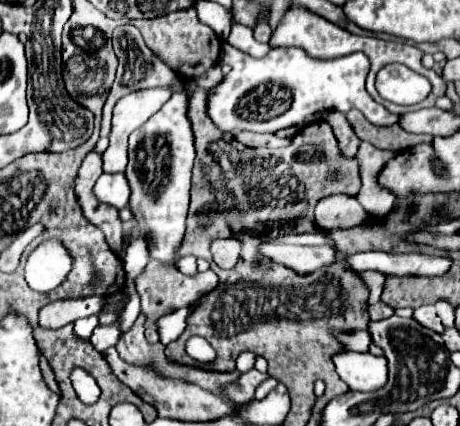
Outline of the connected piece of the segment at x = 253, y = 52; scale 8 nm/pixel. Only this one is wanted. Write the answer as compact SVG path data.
M234 22L234 26L232 26L232 32L230 32L230 36L228 36L228 42L230 42L232 46L236 46L238 50L248 52L250 56L256 56L256 58L262 58L262 56L270 50L268 44L260 44L260 42L252 36L252 28L240 26L240 24L236 24L236 22Z

